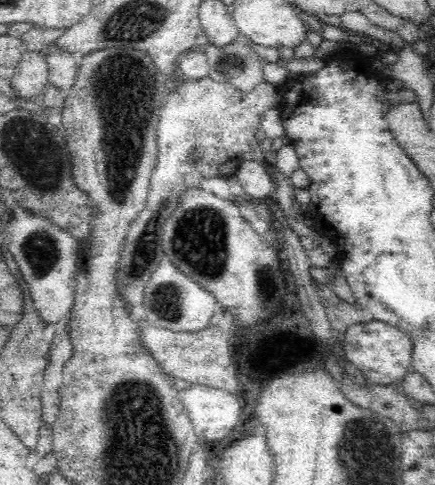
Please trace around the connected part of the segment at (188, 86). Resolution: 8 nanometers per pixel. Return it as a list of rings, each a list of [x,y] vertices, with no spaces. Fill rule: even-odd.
[[[210,76],[198,81],[180,79],[169,85],[157,126],[158,153],[146,205],[128,227],[114,275],[116,296],[126,302],[128,312],[143,303],[147,281],[165,256],[162,229],[178,207],[178,199],[188,189],[202,187],[204,181],[234,175],[236,166],[244,160],[262,161],[264,153],[254,135],[261,128],[264,113],[281,103],[279,88],[265,81],[250,92],[239,91],[228,83],[217,83]]]

